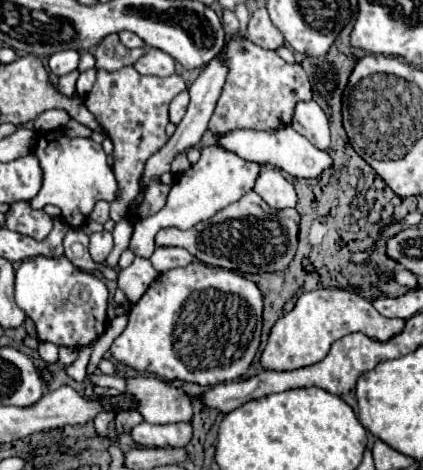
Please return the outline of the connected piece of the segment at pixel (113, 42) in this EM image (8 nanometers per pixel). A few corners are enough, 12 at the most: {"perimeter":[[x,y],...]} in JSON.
{"perimeter":[[116,34],[106,36],[94,52],[98,70],[132,66],[146,46],[130,50]]}

